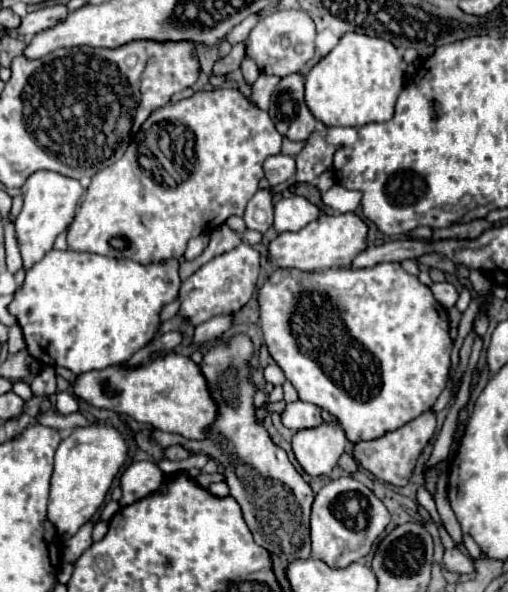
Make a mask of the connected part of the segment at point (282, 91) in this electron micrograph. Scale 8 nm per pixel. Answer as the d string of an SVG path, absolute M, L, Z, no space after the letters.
M300 73L280 79L270 99L270 119L276 129L288 129L284 135L292 141L306 141L314 127L314 115L304 101L304 79Z

